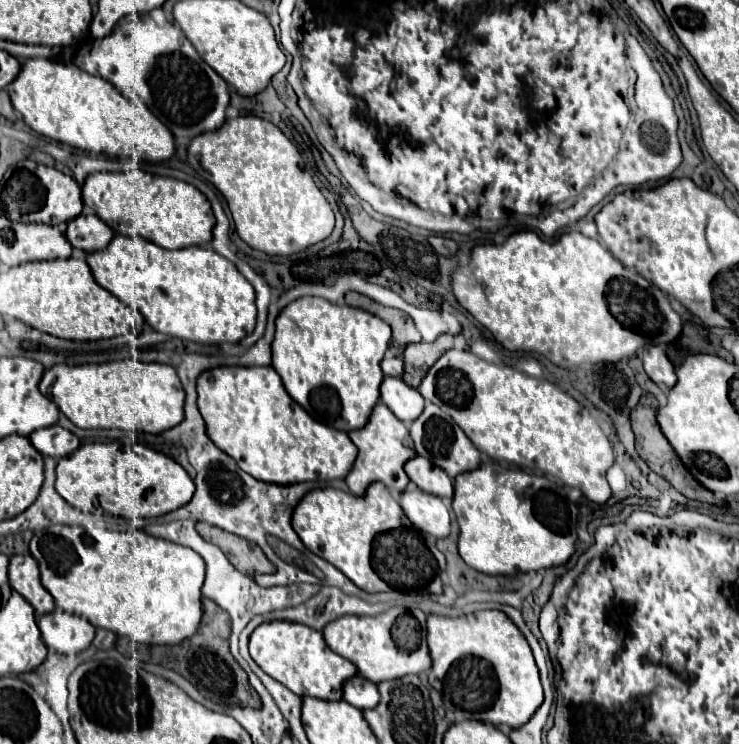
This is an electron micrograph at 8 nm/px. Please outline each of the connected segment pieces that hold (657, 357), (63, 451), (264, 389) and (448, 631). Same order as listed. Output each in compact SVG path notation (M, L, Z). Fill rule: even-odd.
M657 344L643 348L643 368L645 368L647 376L649 376L655 384L663 386L665 390L671 388L671 386L677 382L675 372L673 372L673 364L671 364L669 358L665 356L663 348L657 346Z
M59 424L35 430L29 438L31 438L31 444L43 456L53 456L53 458L67 456L79 448L79 438L73 432L61 428Z
M217 366L205 370L197 378L197 406L205 420L207 436L215 442L217 448L227 452L237 460L239 468L251 474L261 482L271 484L295 484L307 480L335 480L345 478L355 462L357 448L349 440L347 432L329 428L313 420L283 388L279 374L271 366Z
M481 610L475 614L463 614L459 618L429 614L427 618L427 644L433 660L429 672L429 684L443 696L443 702L455 710L457 720L481 720L491 724L507 724L511 728L523 726L525 720L543 702L543 688L539 682L539 670L535 666L531 648L521 636L521 630L499 610Z

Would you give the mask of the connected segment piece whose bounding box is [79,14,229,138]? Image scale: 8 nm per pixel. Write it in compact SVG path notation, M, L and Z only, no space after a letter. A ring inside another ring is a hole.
M147 14L139 16L137 20L119 24L109 36L89 42L89 50L85 52L85 56L79 58L79 68L93 76L105 78L107 82L117 86L119 92L125 92L125 88L129 86L129 90L133 90L147 104L147 108L165 126L169 126L175 138L195 138L203 132L221 128L221 124L225 122L225 108L229 104L227 82L201 60L201 56L197 54L197 50L185 38L185 34L177 24L157 26L153 18Z

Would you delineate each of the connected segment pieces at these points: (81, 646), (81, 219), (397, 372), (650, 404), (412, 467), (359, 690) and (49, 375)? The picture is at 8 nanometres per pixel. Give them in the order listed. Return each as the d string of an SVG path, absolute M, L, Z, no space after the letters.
M61 608L41 616L37 624L45 646L63 654L85 650L95 636L95 628L87 618L69 614Z
M81 214L69 222L65 236L73 248L83 252L95 252L111 242L113 230L101 218Z
M383 358L381 368L385 376L401 376L403 374L403 360L401 358Z
M643 394L637 408L633 408L631 412L631 426L633 426L633 432L635 432L635 448L639 452L639 456L647 462L647 466L663 476L671 486L675 486L677 492L681 492L685 498L693 498L693 500L703 500L703 502L715 502L715 504L723 504L721 500L717 500L711 492L707 492L705 488L701 488L693 476L685 470L685 466L681 464L681 460L677 458L677 454L673 452L673 448L669 446L669 442L665 440L665 436L661 434L659 430L659 424L655 420L655 410L657 410L657 400L653 394Z
M423 456L409 458L405 462L405 472L415 482L421 490L429 494L437 494L441 498L451 498L453 496L453 482L451 478L437 468L431 460L425 460Z
M355 674L351 680L343 684L343 700L347 700L351 706L365 710L365 708L375 708L379 702L379 692L377 684L363 678L361 674Z
M133 358L107 364L57 364L45 370L39 390L79 428L121 428L159 434L183 420L185 390L177 372L167 364L147 364Z

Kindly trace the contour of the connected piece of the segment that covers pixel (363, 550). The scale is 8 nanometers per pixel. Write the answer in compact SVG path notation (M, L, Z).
M373 482L363 496L355 496L335 488L315 488L301 498L301 504L293 510L293 530L301 542L319 558L339 568L351 582L365 592L389 592L393 590L371 564L371 540L377 532L401 526L403 510L391 498L389 490L381 482Z

